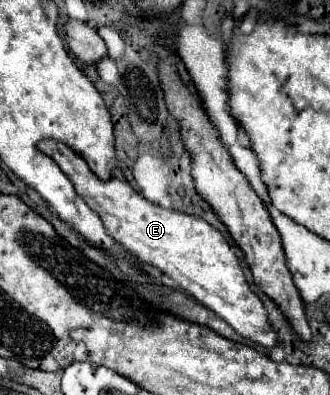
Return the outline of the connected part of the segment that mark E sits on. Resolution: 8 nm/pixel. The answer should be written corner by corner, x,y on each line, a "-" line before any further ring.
43,140
39,144
39,150
49,154
59,164
59,168
73,182
77,194
85,200
85,204
99,214
107,234
125,250
135,254
141,262
151,264
165,276
173,278
177,286
193,294
205,308
213,310
219,318
231,324
243,338
249,338
251,342
265,348
273,348
279,344
277,332
269,324
269,316
261,298
249,288
239,258
217,228
213,228
203,218
189,216
177,210
165,210
145,200
123,178
115,176
109,182
99,180
89,170
87,162
65,144

